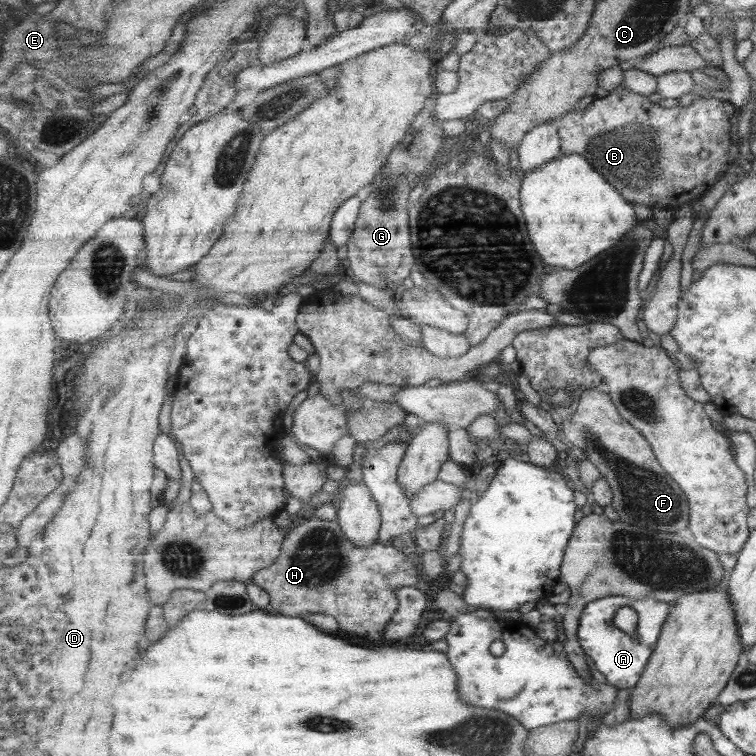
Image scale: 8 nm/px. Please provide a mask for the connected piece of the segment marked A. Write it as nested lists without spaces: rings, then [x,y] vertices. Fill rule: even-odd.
[[[617,595],[595,599],[584,606],[579,619],[578,640],[584,650],[585,657],[589,656],[596,670],[604,674],[607,682],[616,688],[632,688],[640,678],[644,667],[654,652],[661,628],[670,613],[670,605],[650,597],[632,599]],[[622,606],[630,606],[638,614],[637,636],[632,638],[613,624],[616,611]]]

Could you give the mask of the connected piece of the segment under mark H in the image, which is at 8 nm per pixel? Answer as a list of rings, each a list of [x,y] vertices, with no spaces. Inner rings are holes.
[[[312,518],[308,521],[298,522],[290,526],[286,542],[283,542],[282,556],[270,567],[261,570],[260,573],[254,577],[254,583],[258,586],[262,586],[271,595],[271,606],[276,608],[281,615],[289,615],[290,617],[305,617],[306,614],[328,614],[338,618],[338,622],[341,623],[344,630],[348,632],[354,632],[362,638],[372,638],[372,640],[382,640],[384,638],[384,632],[391,624],[394,616],[398,614],[398,610],[401,609],[401,600],[398,597],[398,590],[402,590],[402,587],[415,587],[420,584],[420,575],[418,574],[421,569],[421,561],[413,560],[406,554],[404,550],[400,550],[393,543],[377,542],[374,546],[358,546],[348,534],[345,533],[344,527],[337,521],[321,520]]]

